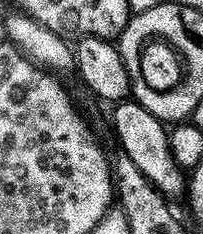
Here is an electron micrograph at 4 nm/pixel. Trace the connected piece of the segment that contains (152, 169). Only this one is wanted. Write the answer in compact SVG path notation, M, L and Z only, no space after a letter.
M131 97L119 100L113 107L116 108L112 111L112 123L121 152L130 157L130 161L142 170L143 176L154 184L166 199L174 201L178 196L181 198L187 190L187 178L169 149L165 124L158 117L154 117L150 109L142 109L142 105Z

